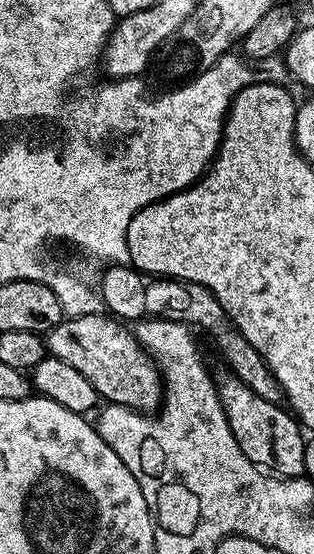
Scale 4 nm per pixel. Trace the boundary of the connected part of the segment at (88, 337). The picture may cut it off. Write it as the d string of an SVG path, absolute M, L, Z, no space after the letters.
M108 313L65 317L55 329L47 332L46 351L51 358L66 361L66 365L78 369L78 373L94 385L101 400L108 399L104 401L141 413L155 412L164 398L160 368L135 334L124 327L127 326L121 320Z

